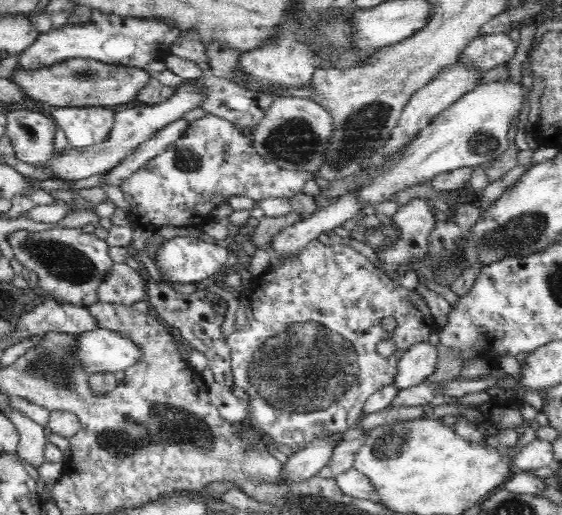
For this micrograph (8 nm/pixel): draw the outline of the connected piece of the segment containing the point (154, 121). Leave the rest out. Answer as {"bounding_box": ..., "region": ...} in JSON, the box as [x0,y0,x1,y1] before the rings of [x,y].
{"bounding_box":[40,83,202,185],"region":[[[182,83],[175,89],[175,95],[171,99],[163,101],[163,103],[126,108],[117,112],[114,117],[113,129],[111,129],[107,141],[85,147],[66,147],[63,155],[53,157],[53,159],[43,162],[40,166],[43,167],[45,175],[49,175],[51,179],[60,179],[66,185],[73,181],[79,181],[79,179],[87,179],[87,177],[93,177],[93,175],[107,173],[107,171],[119,165],[119,162],[123,159],[132,155],[140,143],[151,139],[155,133],[183,117],[189,110],[197,108],[202,97],[202,91],[198,87],[194,87],[192,83]]]}

